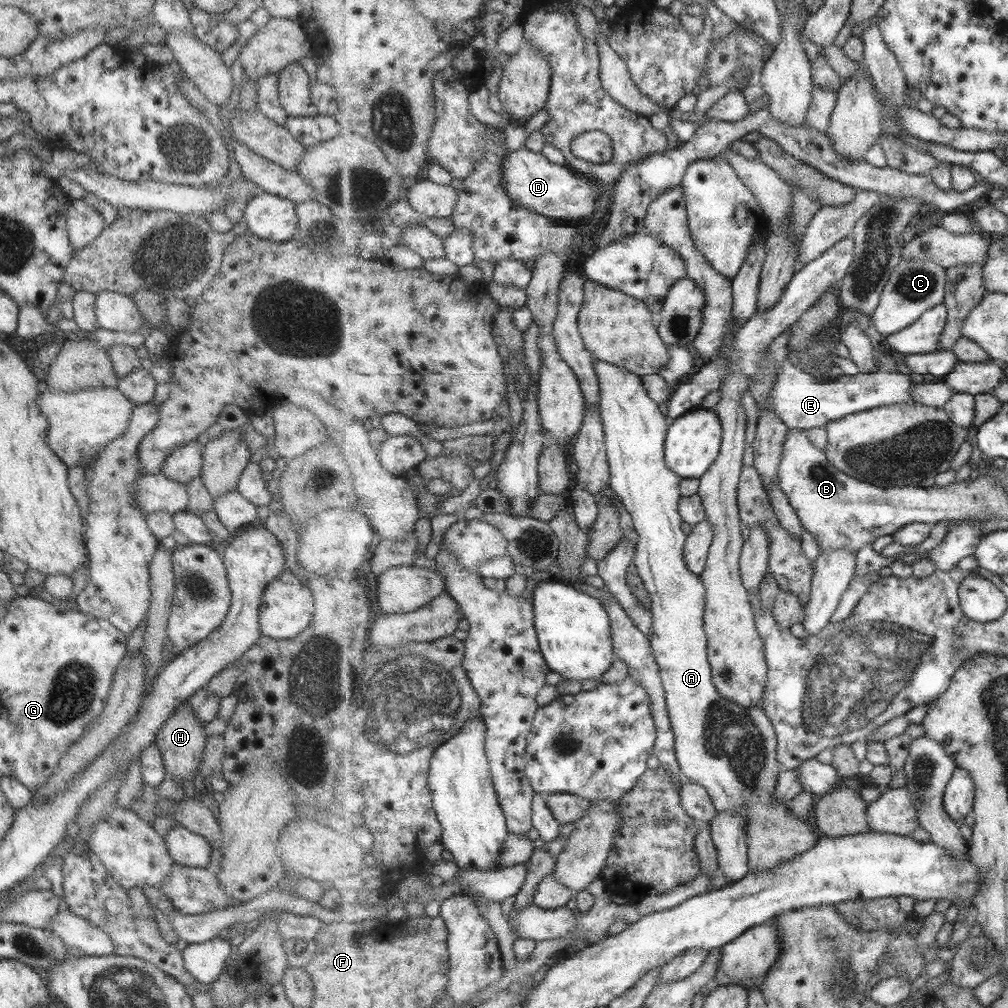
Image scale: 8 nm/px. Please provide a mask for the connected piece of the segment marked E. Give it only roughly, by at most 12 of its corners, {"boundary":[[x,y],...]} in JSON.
{"boundary":[[791,358],[767,404],[808,431],[856,412],[913,405],[907,370],[820,381]]}

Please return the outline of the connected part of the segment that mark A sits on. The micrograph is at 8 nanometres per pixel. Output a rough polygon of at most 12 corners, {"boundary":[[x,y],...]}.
{"boundary":[[594,359],[610,486],[639,534],[683,777],[747,817],[751,871],[819,836],[773,799],[761,706],[713,684],[671,419]]}

